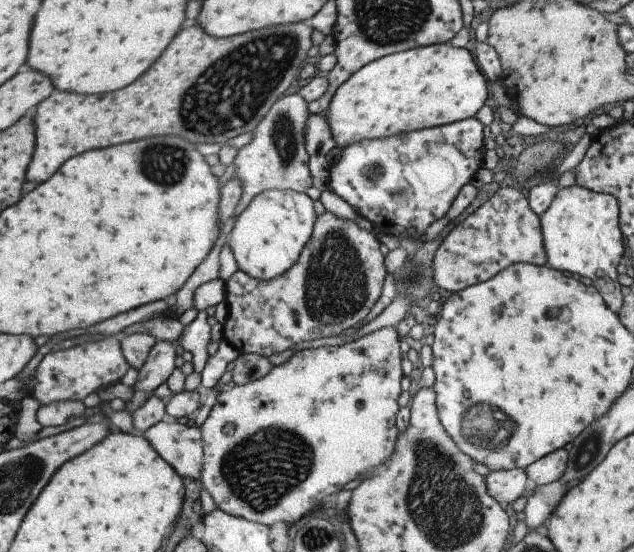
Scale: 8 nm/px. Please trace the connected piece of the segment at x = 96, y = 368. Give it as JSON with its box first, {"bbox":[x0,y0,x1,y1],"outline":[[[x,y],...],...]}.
{"bbox":[30,335,129,405],"outline":[[[113,335],[104,336],[101,340],[94,340],[94,342],[86,342],[86,344],[68,343],[66,348],[57,351],[51,350],[40,360],[35,368],[34,386],[30,395],[32,398],[36,398],[40,405],[60,402],[60,400],[82,401],[89,394],[119,382],[128,368],[129,364],[122,356],[119,342]]]}

